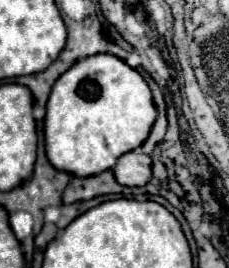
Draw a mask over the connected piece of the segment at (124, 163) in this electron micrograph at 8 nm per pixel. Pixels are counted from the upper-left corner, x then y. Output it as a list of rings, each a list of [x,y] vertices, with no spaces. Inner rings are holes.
[[[127,152],[117,160],[117,166],[113,168],[113,174],[119,184],[123,186],[145,186],[153,172],[151,162],[139,152]]]

